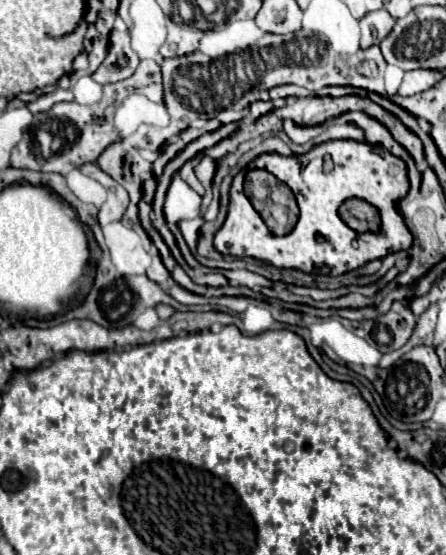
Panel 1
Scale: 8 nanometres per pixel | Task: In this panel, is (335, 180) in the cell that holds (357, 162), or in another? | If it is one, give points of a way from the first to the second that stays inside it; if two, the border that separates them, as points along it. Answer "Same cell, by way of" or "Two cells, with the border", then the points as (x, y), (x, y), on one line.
Same cell, by way of (351, 178)

